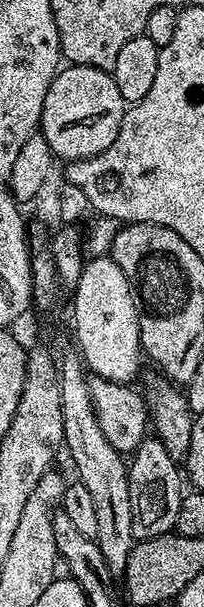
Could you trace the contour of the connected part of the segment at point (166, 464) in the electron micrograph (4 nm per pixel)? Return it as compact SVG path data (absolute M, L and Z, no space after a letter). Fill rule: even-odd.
M147 435L131 454L127 468L131 487L131 531L134 538L146 541L174 532L183 496L183 473L178 462L171 457L156 435Z

